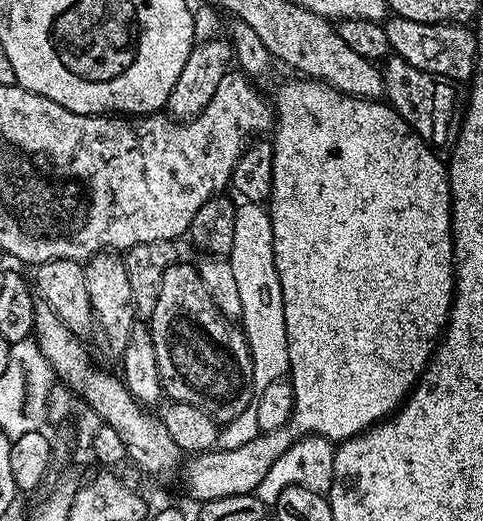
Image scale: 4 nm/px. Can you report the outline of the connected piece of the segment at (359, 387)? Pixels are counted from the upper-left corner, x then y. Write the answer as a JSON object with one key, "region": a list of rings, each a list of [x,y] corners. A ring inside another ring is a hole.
{"region":[[[295,78],[296,80],[288,80],[276,92],[276,100],[274,96],[274,128],[275,136],[272,140],[272,157],[274,158],[274,182],[272,183],[272,199],[270,201],[270,215],[272,217],[272,245],[274,246],[274,266],[278,270],[278,282],[282,286],[282,306],[286,314],[286,342],[288,343],[288,353],[290,354],[290,362],[288,370],[290,379],[294,386],[294,402],[296,408],[292,411],[291,421],[284,427],[274,430],[273,432],[265,432],[259,438],[252,440],[249,444],[244,444],[239,451],[232,451],[225,448],[215,448],[209,452],[209,459],[220,460],[220,488],[221,493],[237,496],[238,494],[255,493],[258,482],[262,482],[262,478],[266,478],[266,470],[270,470],[272,461],[284,453],[289,448],[293,440],[300,439],[301,436],[321,436],[333,442],[348,440],[352,436],[358,436],[362,432],[373,428],[380,421],[388,419],[401,404],[408,398],[408,393],[412,391],[412,387],[416,381],[420,379],[420,375],[424,372],[424,367],[428,365],[432,358],[432,353],[436,350],[436,345],[441,339],[442,333],[448,327],[448,314],[452,310],[452,297],[456,290],[456,266],[452,254],[452,191],[448,185],[448,170],[445,161],[439,160],[437,153],[431,144],[427,144],[417,132],[409,126],[404,119],[398,115],[392,105],[380,100],[366,100],[363,96],[348,96],[344,92],[332,88],[329,84],[322,80],[314,80],[311,78]]]}

